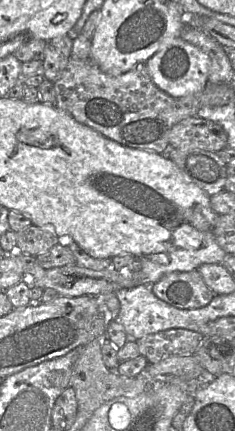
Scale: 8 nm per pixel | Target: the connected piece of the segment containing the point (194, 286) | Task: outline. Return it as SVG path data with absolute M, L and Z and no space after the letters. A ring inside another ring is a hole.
M198 270L172 272L153 284L153 293L179 309L197 309L208 305L216 295Z

